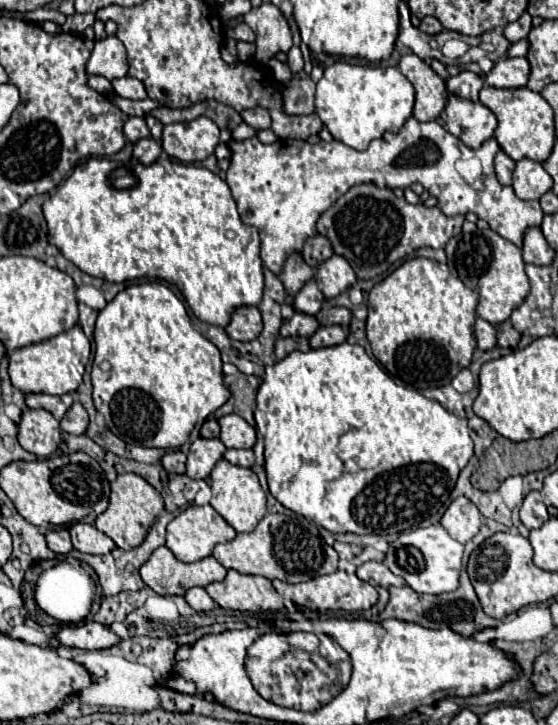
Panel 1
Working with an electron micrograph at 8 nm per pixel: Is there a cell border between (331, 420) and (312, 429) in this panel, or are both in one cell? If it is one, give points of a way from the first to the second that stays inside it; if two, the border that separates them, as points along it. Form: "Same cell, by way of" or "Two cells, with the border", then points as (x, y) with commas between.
Same cell, by way of (320, 420)

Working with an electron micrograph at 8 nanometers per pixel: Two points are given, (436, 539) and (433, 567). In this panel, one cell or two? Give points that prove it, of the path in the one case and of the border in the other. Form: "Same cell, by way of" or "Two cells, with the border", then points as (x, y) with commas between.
Same cell, by way of (438, 553)

